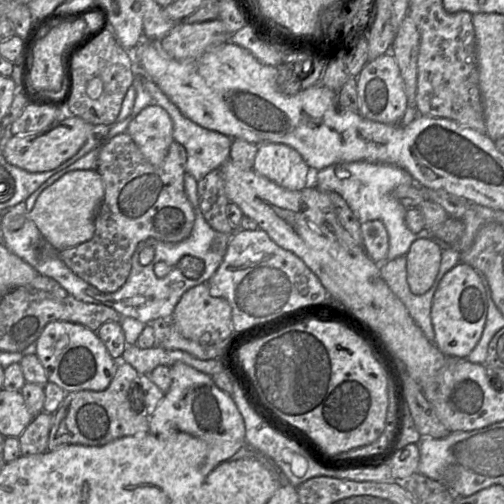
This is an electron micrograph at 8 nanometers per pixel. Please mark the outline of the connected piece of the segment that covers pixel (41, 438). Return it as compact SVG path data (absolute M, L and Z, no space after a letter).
M41 411L18 437L21 456L29 456L47 451L49 432L53 414Z

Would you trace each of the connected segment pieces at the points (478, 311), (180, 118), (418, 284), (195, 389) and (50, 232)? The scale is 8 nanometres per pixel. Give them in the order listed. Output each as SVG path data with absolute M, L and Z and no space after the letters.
M459 262L442 277L433 296L434 344L446 356L467 358L482 336L487 314L488 300L479 273L469 264Z
M137 76L141 79L144 89L150 94L153 103L162 107L169 114L173 123L174 141L181 144L187 153L186 173L192 175L197 181L230 159L230 148L233 139L220 132L206 129L188 119L179 108L162 92L162 90L148 76Z
M433 238L415 240L405 255L407 282L415 295L425 294L433 285L441 265L442 248Z
M177 362L171 367L172 382L169 390L149 417L149 432L157 435L158 430L165 425L176 425L179 431L186 432L208 443L246 442L245 424L233 398L219 389L212 376L198 371L192 366Z
M96 170L70 171L40 193L30 212L30 218L52 248L61 251L93 237L95 216L103 198L104 183Z

